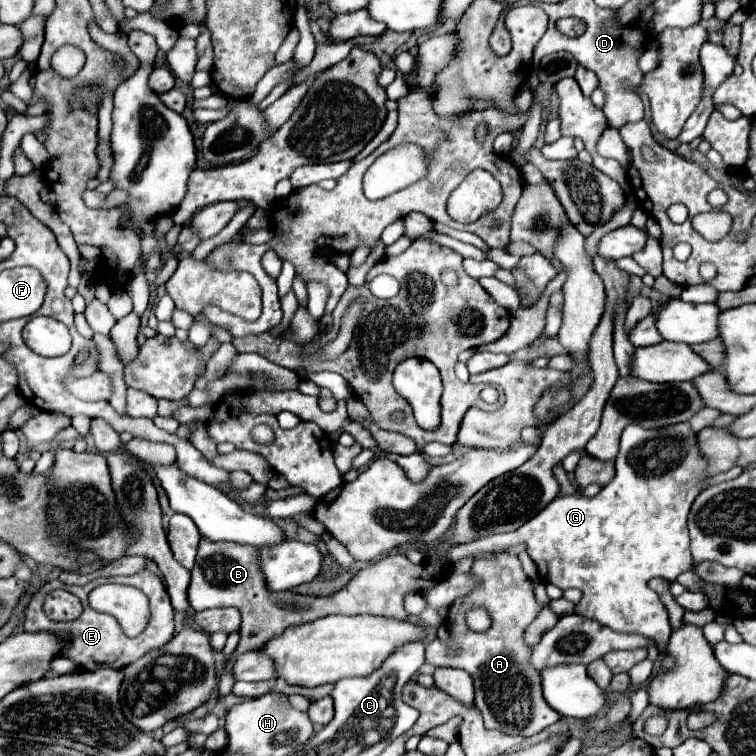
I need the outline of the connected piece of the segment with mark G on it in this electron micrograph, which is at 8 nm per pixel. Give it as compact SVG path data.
M635 423L627 425L621 435L621 447L615 463L615 477L595 497L589 499L581 493L557 497L517 531L491 535L471 541L467 545L458 545L450 549L443 560L455 563L467 555L479 557L487 553L501 553L509 547L519 545L523 539L529 557L537 563L539 573L543 573L543 579L547 583L553 583L561 589L575 587L583 593L581 601L575 607L577 615L595 619L619 633L637 633L651 637L655 643L659 643L659 649L663 653L667 649L671 625L665 605L661 603L657 593L651 593L647 581L651 577L663 577L667 581L673 581L677 579L677 575L693 567L689 553L687 515L695 497L705 489L703 483L709 475L703 475L703 459L699 459L697 433L691 431L689 423L673 423L671 427L661 429L643 429Z

